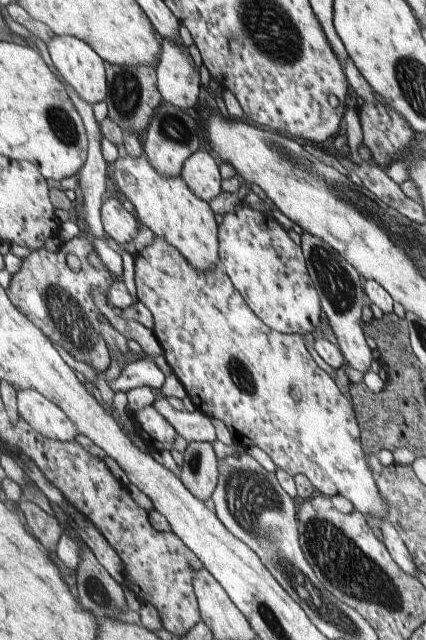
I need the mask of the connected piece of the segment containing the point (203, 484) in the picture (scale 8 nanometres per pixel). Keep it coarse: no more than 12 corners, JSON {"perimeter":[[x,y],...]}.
{"perimeter":[[188,442],[181,480],[210,504],[218,458],[209,442]]}

